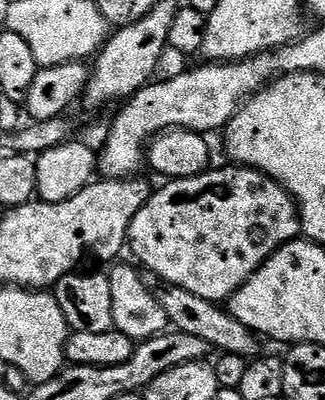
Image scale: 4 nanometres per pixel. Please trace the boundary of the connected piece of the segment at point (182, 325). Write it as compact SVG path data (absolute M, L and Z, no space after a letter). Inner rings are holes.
M150 272L144 274L144 279L155 299L159 299L163 311L167 311L167 319L173 329L183 331L187 335L196 335L209 345L210 350L218 354L230 353L253 359L262 352L263 341L259 334L251 331L251 327L243 327L243 323L239 323L239 319L232 317L218 302L199 299L199 295L191 295L191 291L183 291Z

